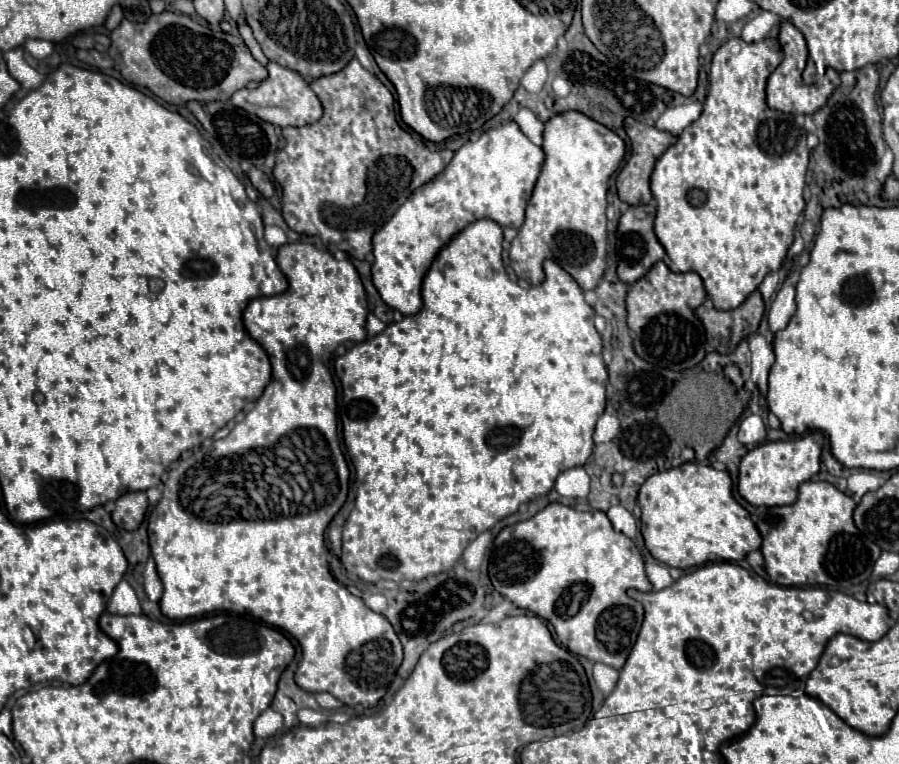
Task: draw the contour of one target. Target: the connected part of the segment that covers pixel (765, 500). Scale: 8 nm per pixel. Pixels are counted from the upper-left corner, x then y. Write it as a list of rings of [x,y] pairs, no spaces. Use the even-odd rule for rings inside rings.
[[[810,432],[792,440],[764,442],[750,450],[740,462],[740,482],[738,492],[752,506],[788,506],[798,500],[798,488],[820,472],[824,436],[820,432]]]

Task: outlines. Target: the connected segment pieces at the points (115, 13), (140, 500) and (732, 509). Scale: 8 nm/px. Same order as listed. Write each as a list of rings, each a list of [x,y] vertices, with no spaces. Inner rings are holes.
[[[116,5],[112,8],[106,21],[105,27],[112,31],[119,26],[123,19],[123,8],[120,5]]]
[[[128,492],[116,500],[116,510],[112,512],[112,520],[118,528],[136,530],[148,510],[146,492]]]
[[[698,462],[650,476],[638,494],[642,510],[642,536],[650,554],[674,568],[692,568],[708,562],[744,560],[748,552],[760,550],[762,536],[750,514],[732,496],[728,470],[714,470]]]

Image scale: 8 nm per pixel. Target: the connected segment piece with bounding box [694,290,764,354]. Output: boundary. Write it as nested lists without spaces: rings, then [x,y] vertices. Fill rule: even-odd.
[[[752,292],[744,304],[734,310],[716,310],[708,306],[698,306],[694,314],[702,320],[708,344],[718,354],[730,354],[736,350],[742,338],[754,334],[764,314],[764,302],[760,292]]]

